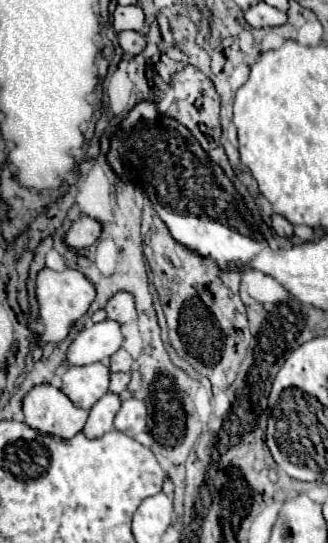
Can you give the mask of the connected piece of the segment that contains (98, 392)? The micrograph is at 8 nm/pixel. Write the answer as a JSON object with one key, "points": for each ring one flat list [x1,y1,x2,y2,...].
{"points":[[103,363,69,367,63,375,61,391,73,405,89,411,109,391,109,375,111,371]]}

